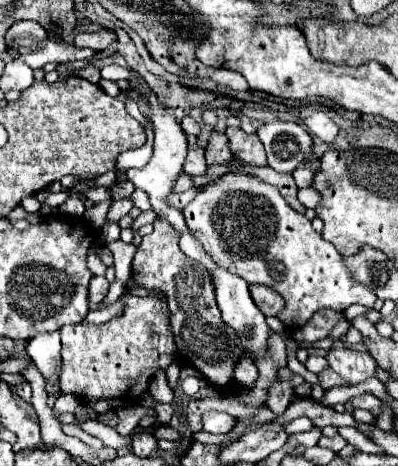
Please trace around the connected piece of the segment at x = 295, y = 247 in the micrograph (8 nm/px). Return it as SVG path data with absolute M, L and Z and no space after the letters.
M241 172L223 174L213 184L207 184L183 208L183 214L185 214L187 226L191 228L191 232L199 238L205 252L219 266L225 266L227 270L235 272L237 276L245 278L251 284L271 286L275 292L279 292L283 296L285 308L277 314L277 318L281 320L281 324L287 330L303 328L311 320L311 316L319 310L331 308L335 312L343 312L351 304L363 304L367 308L373 308L373 304L377 300L377 296L369 288L365 288L363 284L357 284L351 278L351 274L347 272L347 268L341 262L341 254L335 250L335 246L331 242L327 242L319 232L315 232L315 228L311 226L311 220L307 220L307 216L295 212L285 202L285 198L281 196L281 192L275 186L271 186L255 176L241 174Z

